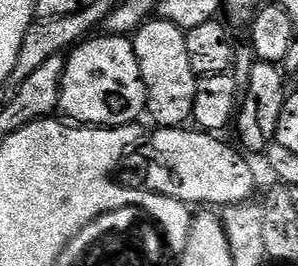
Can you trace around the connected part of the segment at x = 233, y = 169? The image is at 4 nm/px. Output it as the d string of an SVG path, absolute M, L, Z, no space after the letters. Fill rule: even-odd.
M175 126L154 129L149 138L149 171L144 185L155 194L186 204L205 202L201 204L209 208L250 201L259 190L252 175L252 161L245 159L240 149L232 150L216 133L189 129Z

